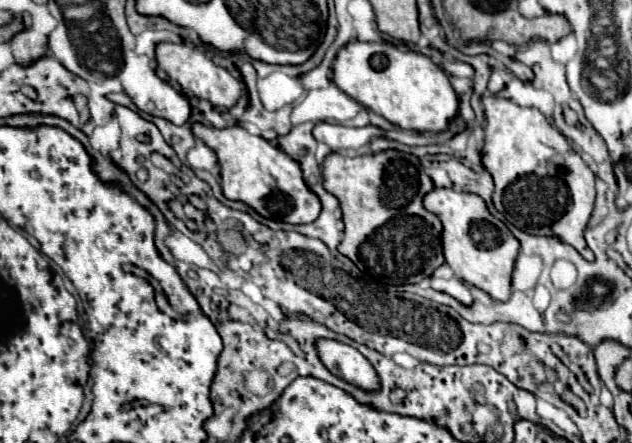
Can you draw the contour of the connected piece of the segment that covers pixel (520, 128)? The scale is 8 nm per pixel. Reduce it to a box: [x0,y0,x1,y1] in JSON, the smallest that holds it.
[483,96,595,262]

